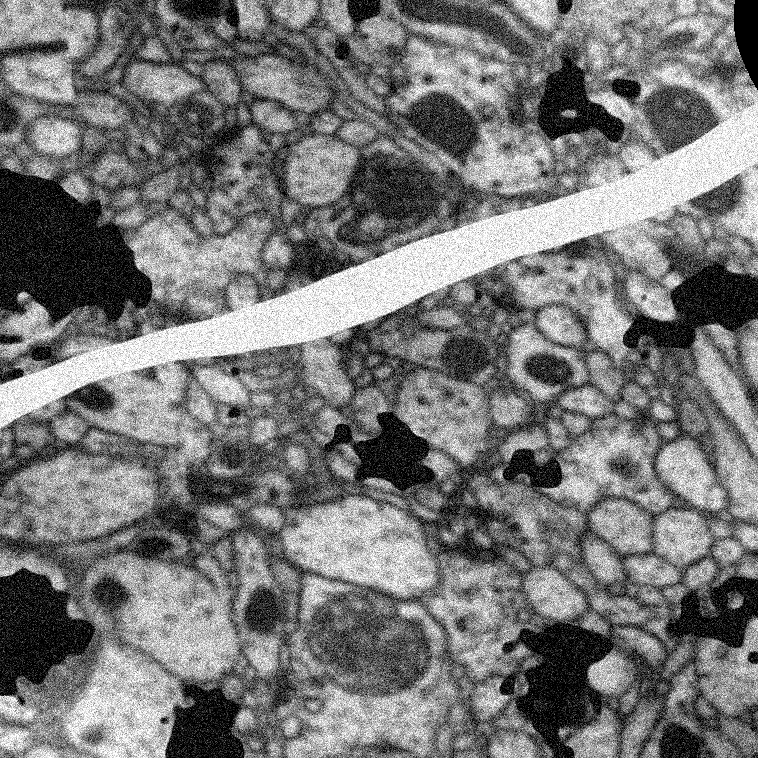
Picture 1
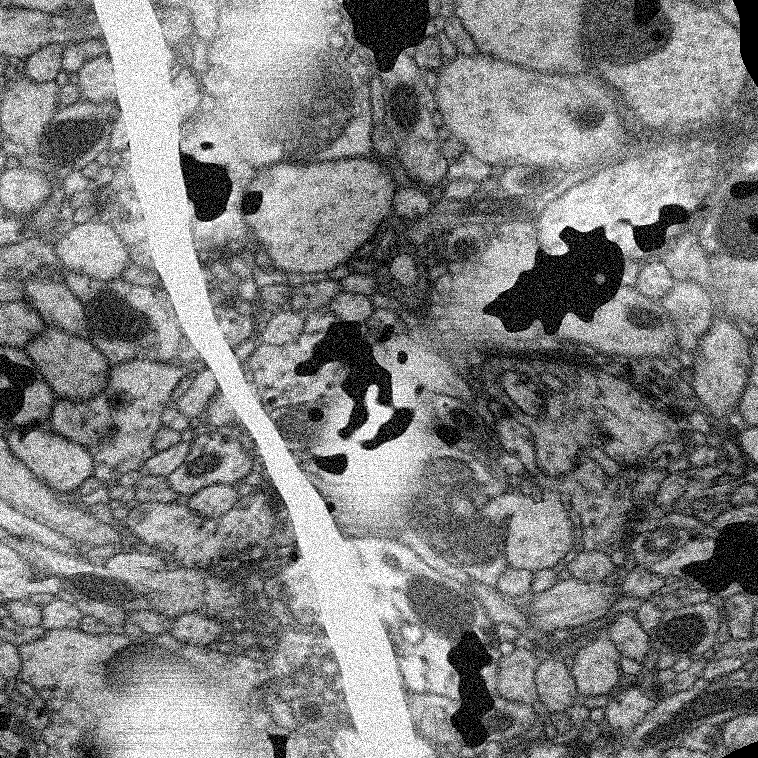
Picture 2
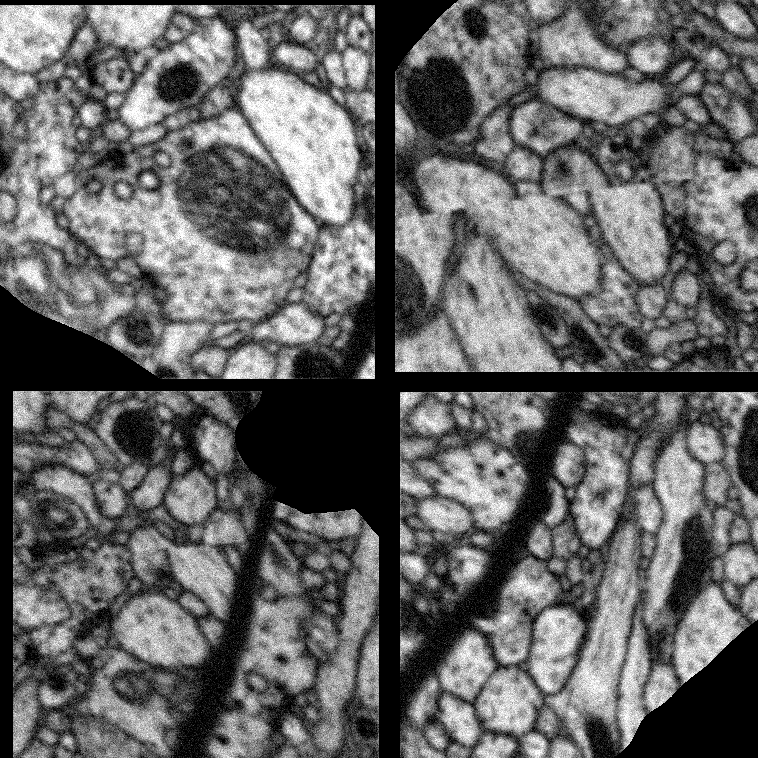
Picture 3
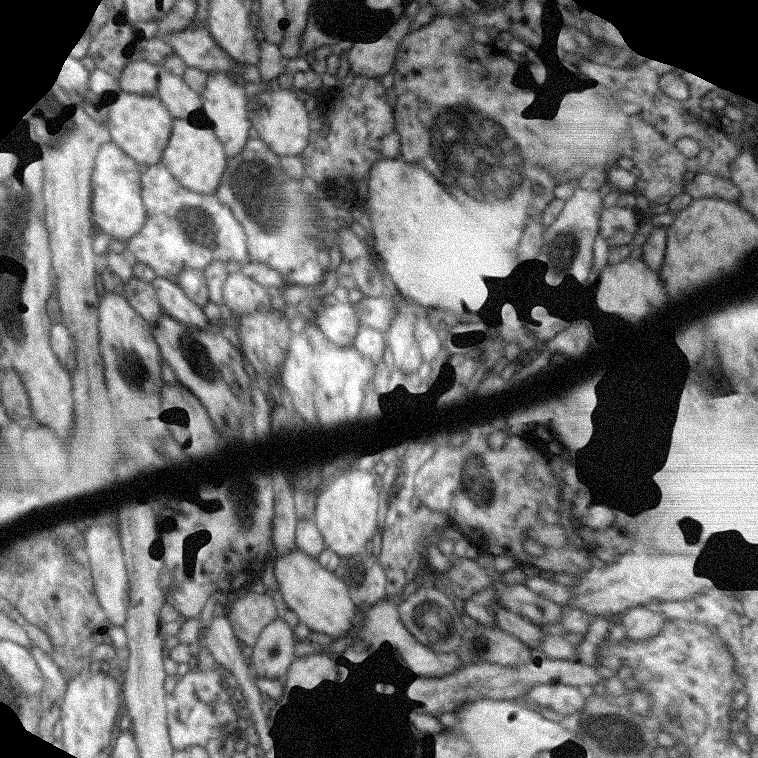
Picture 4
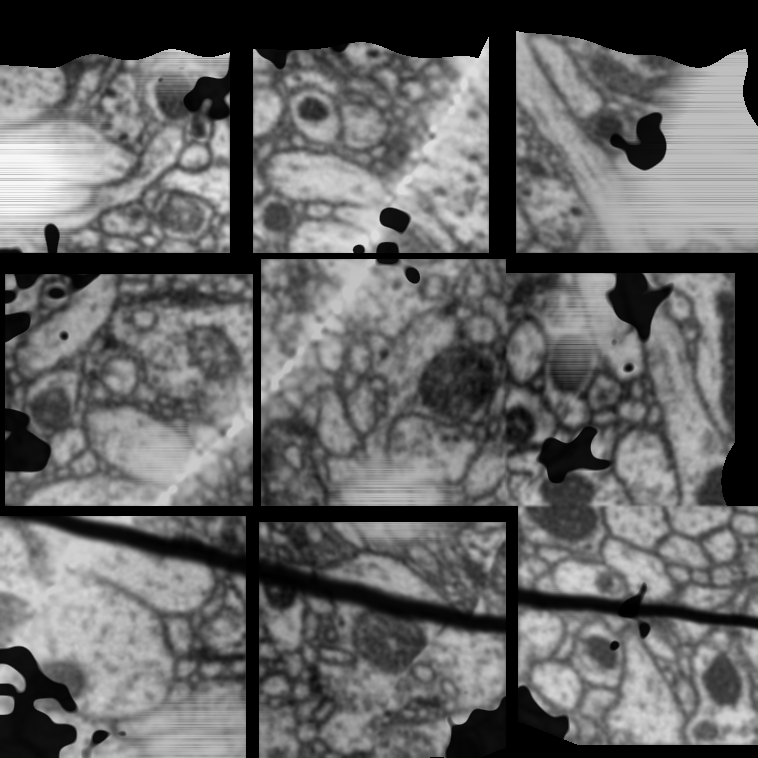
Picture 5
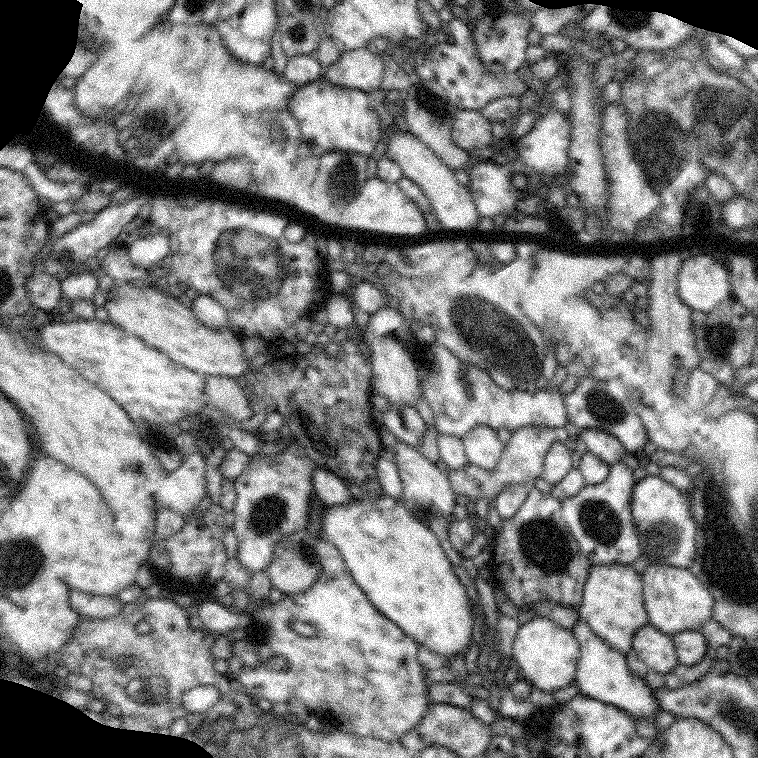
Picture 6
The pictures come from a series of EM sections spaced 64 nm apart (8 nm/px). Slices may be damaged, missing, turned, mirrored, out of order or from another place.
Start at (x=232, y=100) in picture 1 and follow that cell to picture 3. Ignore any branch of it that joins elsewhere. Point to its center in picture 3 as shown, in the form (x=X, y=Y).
(x=110, y=498)

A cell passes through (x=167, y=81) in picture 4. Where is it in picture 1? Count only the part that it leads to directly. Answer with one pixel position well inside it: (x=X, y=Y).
(x=646, y=569)

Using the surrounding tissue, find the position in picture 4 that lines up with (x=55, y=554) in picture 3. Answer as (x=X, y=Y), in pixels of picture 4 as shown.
(x=416, y=574)

